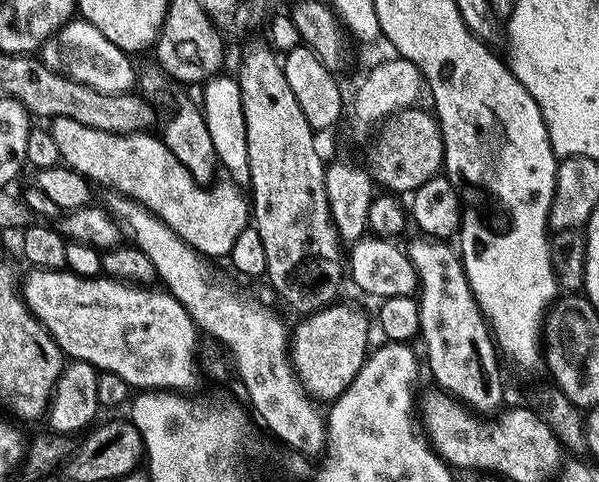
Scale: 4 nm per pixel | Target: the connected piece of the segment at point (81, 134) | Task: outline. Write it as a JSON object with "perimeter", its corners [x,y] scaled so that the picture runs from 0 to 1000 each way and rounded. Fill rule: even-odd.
{"perimeter":[[[112,245],[95,247],[87,276],[93,299],[100,299],[105,338],[115,351],[137,361],[152,380],[185,386],[185,396],[222,411],[285,469],[339,535],[382,537],[391,504],[376,498],[351,502],[351,492],[361,485],[361,465],[352,454],[347,411],[324,378],[314,349],[287,320],[269,284],[180,278]]]}

